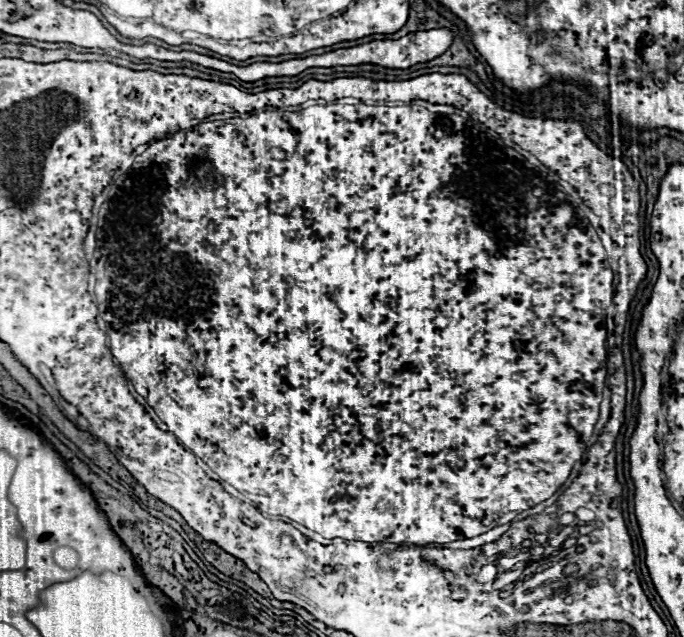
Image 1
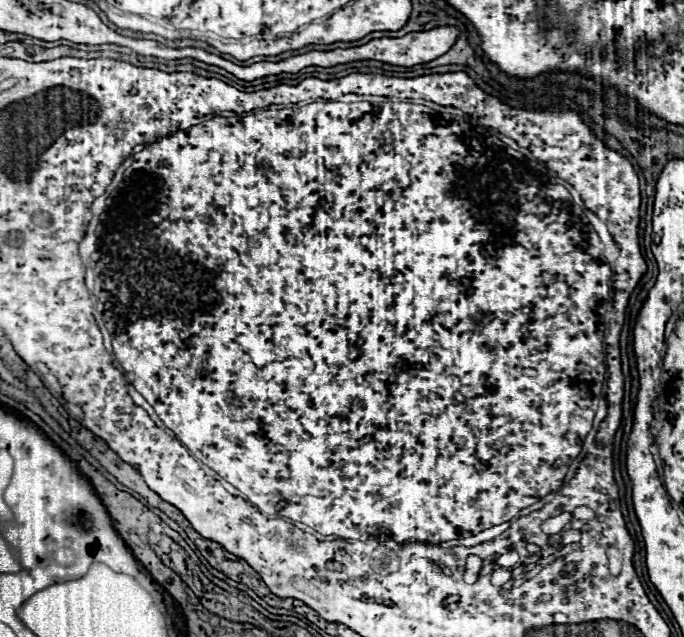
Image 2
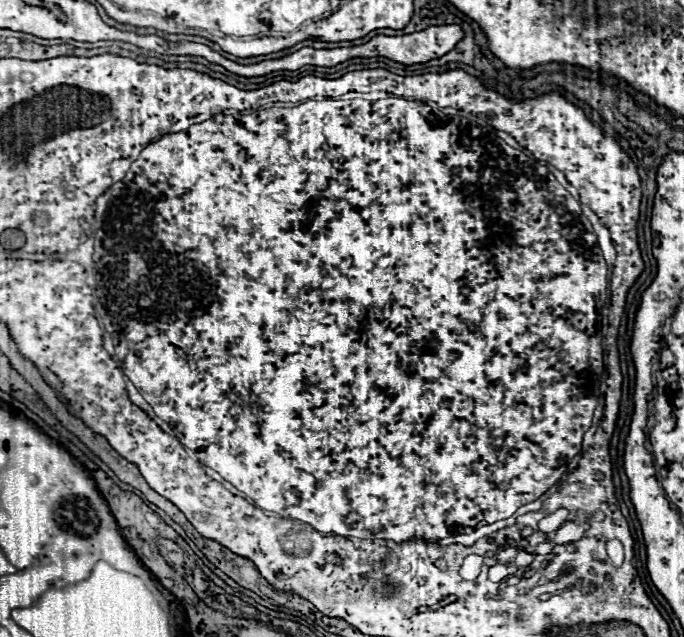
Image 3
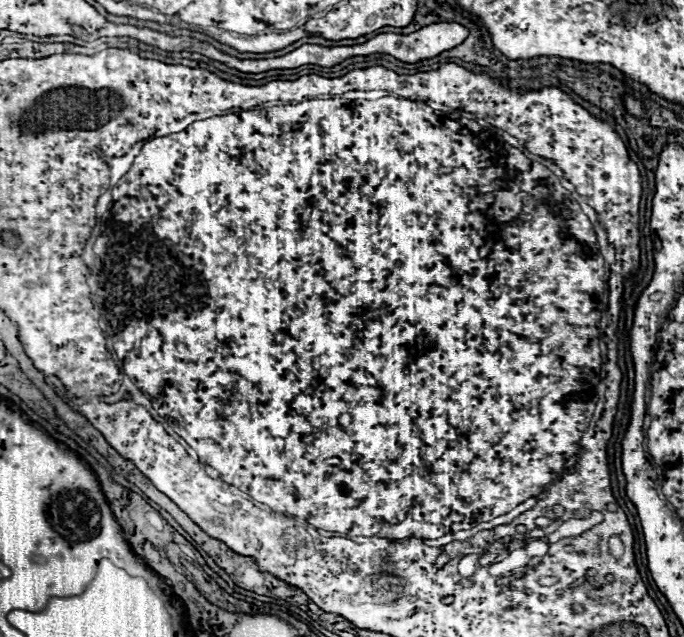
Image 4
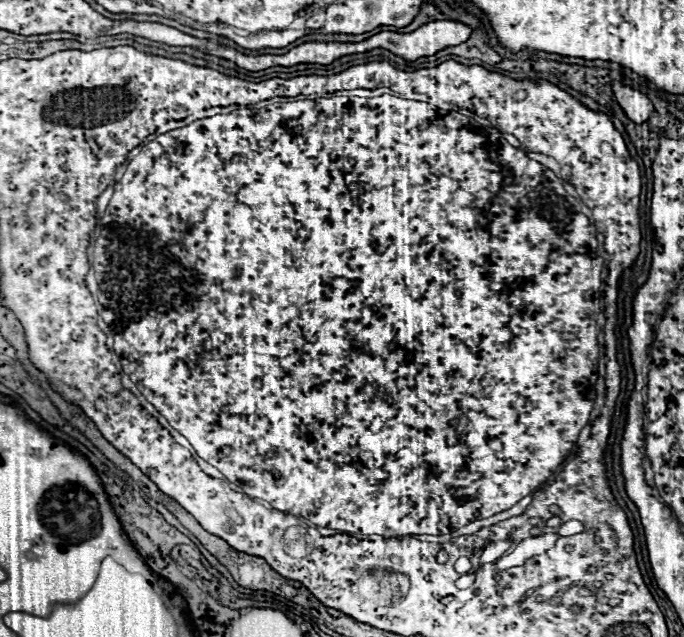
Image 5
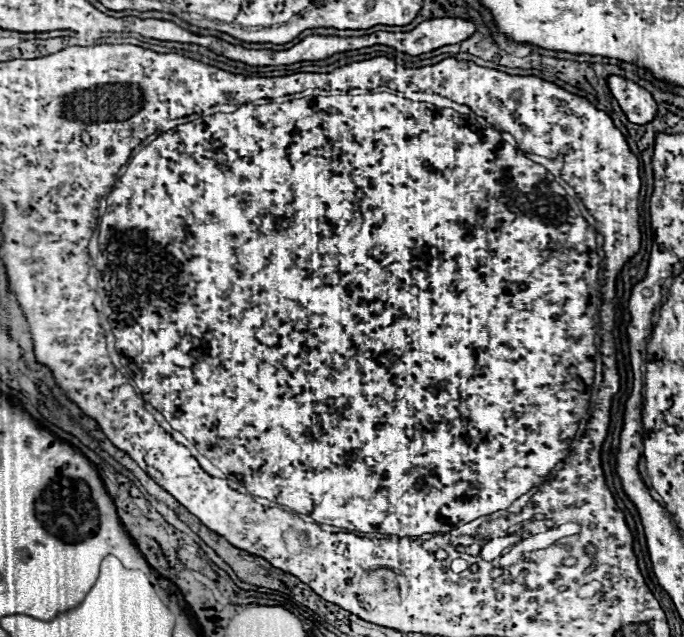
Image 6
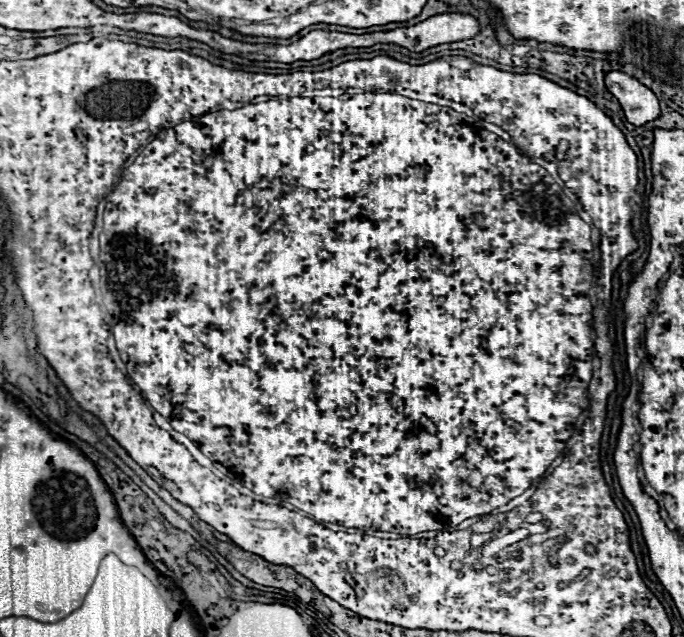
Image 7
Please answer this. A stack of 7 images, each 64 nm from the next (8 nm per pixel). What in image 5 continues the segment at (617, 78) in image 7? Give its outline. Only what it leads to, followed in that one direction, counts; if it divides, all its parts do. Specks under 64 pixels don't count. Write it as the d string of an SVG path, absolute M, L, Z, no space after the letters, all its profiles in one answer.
M614 82L612 88L614 88L614 96L616 96L618 104L622 106L622 110L626 112L626 116L632 122L642 124L652 116L654 104L650 102L650 98L646 94L642 94L640 90L634 90L630 86L624 86L622 82Z

